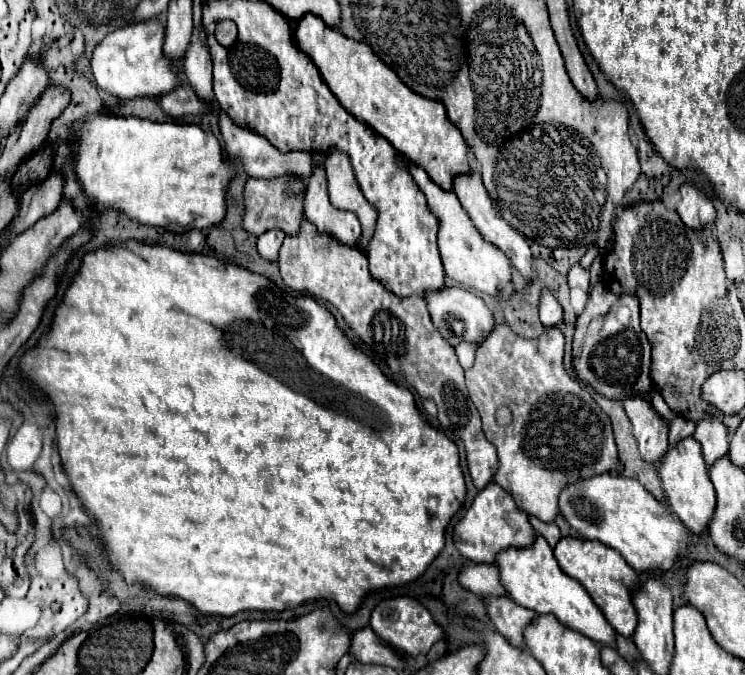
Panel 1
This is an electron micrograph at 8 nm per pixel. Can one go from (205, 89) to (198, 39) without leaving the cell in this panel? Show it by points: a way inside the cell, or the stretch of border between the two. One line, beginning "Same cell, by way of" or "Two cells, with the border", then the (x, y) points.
Same cell, by way of (201, 76)

